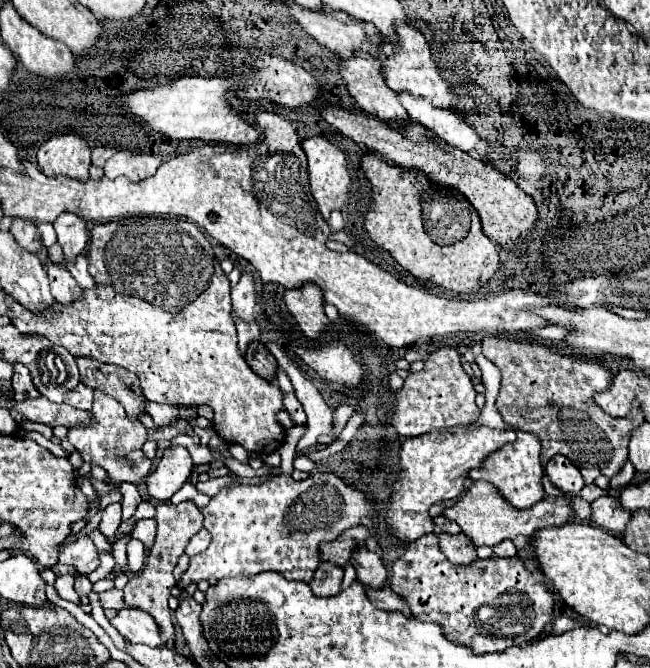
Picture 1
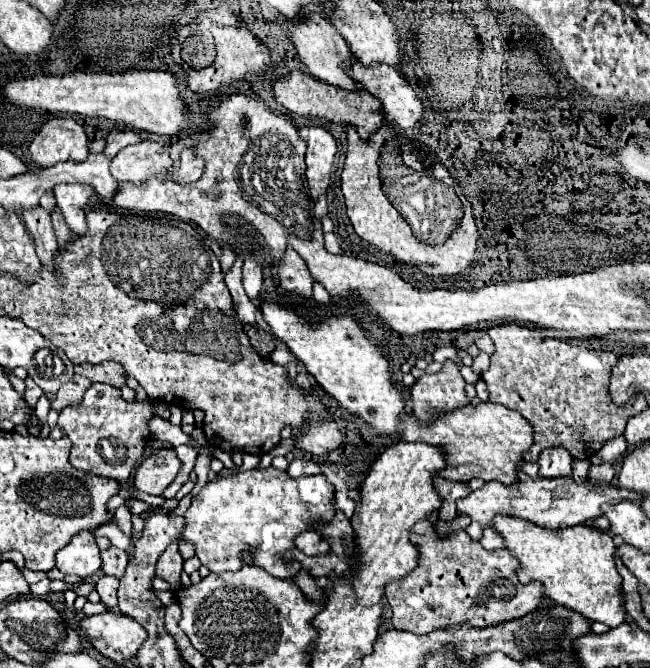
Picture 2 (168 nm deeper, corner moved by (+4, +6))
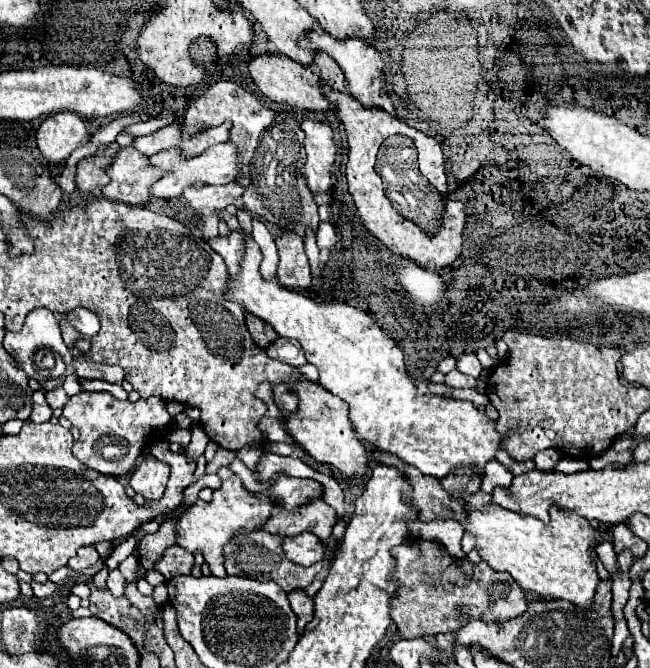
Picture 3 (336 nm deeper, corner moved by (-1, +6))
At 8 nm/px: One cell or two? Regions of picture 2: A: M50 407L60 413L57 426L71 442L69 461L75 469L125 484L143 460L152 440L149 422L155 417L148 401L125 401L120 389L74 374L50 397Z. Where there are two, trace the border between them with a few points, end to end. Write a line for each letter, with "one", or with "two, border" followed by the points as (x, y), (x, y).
A: two, border (92, 382), (79, 401), (62, 408), (59, 412)

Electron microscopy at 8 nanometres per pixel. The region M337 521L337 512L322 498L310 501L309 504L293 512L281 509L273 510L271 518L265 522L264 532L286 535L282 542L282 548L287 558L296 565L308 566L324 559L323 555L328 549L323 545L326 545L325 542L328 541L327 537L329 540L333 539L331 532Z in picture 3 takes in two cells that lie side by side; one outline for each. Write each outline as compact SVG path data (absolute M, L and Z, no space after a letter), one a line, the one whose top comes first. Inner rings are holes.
M322 498L310 501L293 512L273 510L271 518L265 522L264 532L286 536L309 532L327 542L327 537L329 540L333 539L331 532L337 521L337 512Z
M303 532L296 536L285 536L282 542L287 558L296 565L313 565L324 559L327 547L325 541L314 533Z

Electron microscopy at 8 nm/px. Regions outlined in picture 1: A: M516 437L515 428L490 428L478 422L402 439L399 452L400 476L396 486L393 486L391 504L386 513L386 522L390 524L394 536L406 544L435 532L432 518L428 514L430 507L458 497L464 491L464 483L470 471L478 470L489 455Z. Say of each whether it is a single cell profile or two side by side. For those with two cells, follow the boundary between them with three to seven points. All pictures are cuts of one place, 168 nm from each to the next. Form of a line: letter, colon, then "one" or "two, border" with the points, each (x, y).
A: one

